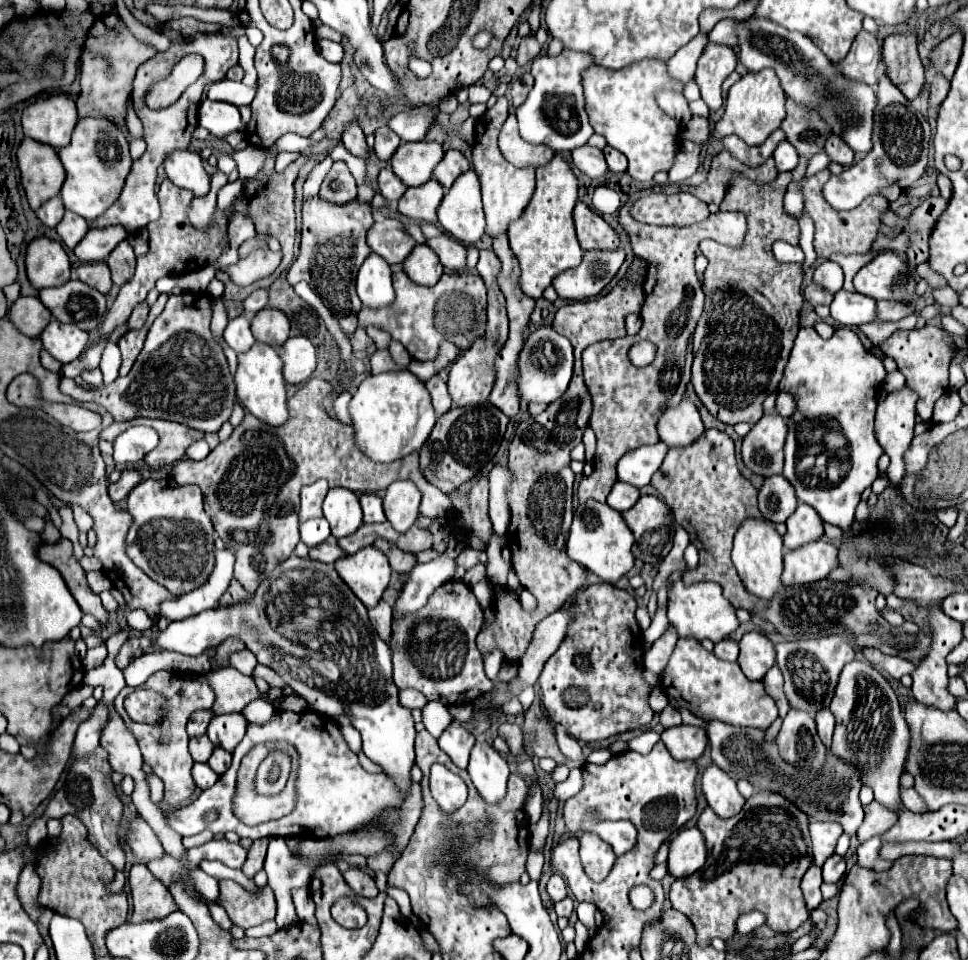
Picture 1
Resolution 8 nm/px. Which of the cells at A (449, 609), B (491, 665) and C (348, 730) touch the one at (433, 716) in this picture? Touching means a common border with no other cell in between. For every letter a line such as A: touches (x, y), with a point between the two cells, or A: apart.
A: touches (438, 702)
B: apart
C: apart

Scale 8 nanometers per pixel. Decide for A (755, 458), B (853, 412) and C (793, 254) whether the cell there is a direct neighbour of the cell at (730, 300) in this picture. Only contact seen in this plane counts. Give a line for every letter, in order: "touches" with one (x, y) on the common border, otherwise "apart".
A: touches (758, 419)
B: touches (788, 358)
C: touches (779, 260)

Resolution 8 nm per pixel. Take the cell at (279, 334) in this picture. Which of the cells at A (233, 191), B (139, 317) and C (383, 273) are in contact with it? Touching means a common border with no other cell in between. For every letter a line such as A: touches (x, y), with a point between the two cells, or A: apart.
A: apart
B: apart
C: apart

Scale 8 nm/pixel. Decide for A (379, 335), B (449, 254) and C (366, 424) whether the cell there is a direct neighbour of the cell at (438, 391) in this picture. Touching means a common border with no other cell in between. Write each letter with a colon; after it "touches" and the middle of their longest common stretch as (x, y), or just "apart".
A: apart
B: apart
C: touches (431, 399)

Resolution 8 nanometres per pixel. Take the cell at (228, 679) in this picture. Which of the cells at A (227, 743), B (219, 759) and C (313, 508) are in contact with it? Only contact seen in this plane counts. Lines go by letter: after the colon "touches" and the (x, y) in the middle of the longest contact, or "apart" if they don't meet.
A: touches (227, 712)
B: apart
C: apart

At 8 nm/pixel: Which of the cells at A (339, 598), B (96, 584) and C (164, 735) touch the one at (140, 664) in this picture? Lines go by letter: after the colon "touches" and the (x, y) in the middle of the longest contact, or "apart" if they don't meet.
A: touches (180, 653)
B: apart
C: touches (173, 671)

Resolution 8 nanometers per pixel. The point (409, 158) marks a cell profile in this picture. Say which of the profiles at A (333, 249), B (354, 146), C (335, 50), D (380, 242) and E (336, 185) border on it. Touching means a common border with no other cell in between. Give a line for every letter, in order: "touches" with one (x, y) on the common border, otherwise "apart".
A: apart
B: apart
C: apart
D: apart
E: apart

